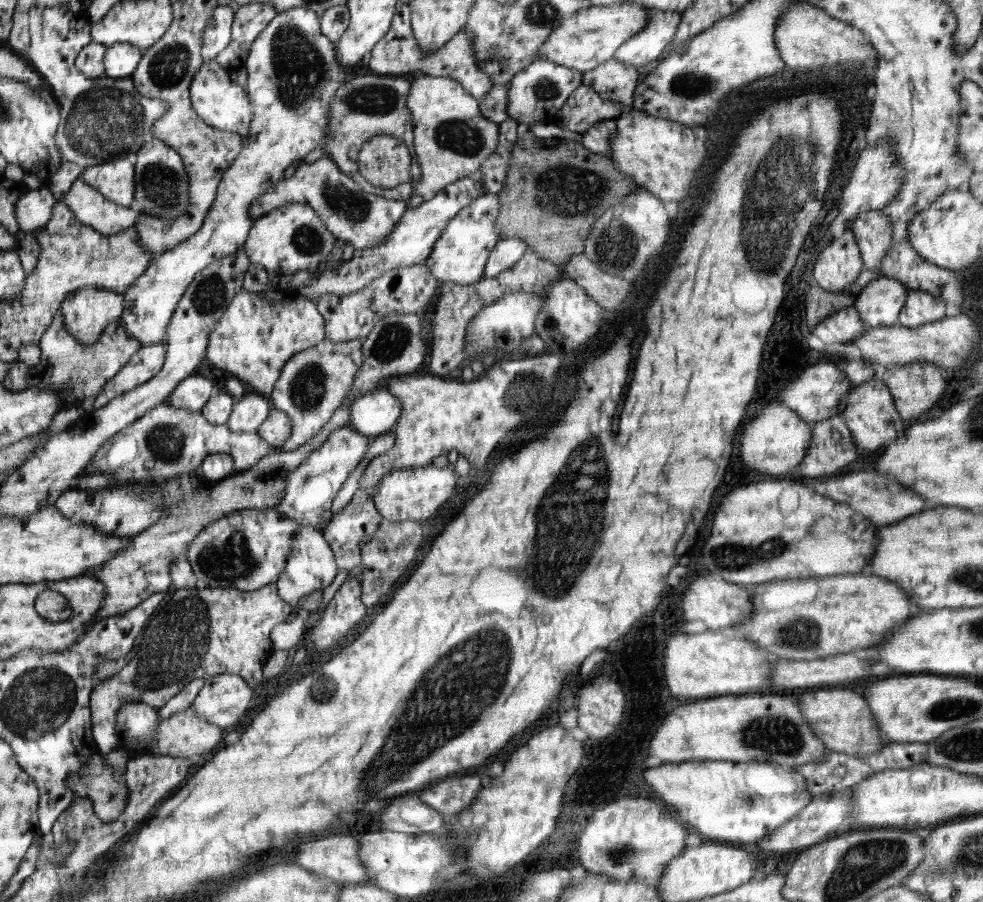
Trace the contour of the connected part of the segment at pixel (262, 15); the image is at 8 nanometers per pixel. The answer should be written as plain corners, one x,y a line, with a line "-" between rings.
253,3
239,8
233,17
230,42
218,56
215,65
218,62
230,62
230,66
234,66
238,60
240,66
240,62
248,58
252,43
277,14
272,3

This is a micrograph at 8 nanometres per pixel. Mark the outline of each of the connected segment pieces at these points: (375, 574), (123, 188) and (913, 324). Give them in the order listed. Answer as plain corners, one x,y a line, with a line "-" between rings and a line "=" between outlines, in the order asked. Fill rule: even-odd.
383,518
376,536
369,536
370,539
361,547
362,548
362,572
356,578
361,581
362,593
360,600
366,605
368,615
372,613
379,614
378,606
384,596
392,594
394,584
408,572
408,568
412,566
414,558
416,558
416,550
420,548
422,540
424,540
424,530
422,530
422,523
414,519
406,519
398,523
391,522
=
128,159
88,167
82,174
89,185
103,193
108,200
125,207
134,207
136,194
135,165
=
910,290
900,310
898,324
914,329
945,318
946,304
922,290

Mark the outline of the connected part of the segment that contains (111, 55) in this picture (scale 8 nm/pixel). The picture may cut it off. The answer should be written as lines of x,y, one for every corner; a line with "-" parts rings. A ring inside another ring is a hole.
116,43
107,47
104,55
105,75
112,78
130,78
142,61
143,52
130,43

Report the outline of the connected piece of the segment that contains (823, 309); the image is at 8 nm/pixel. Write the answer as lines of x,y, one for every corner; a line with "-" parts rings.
864,268
856,280
841,292
823,290
814,281
814,286
806,290
806,312
808,312
808,326
819,324
824,318
835,314
842,308
853,307
859,293
870,281
882,276
882,272

